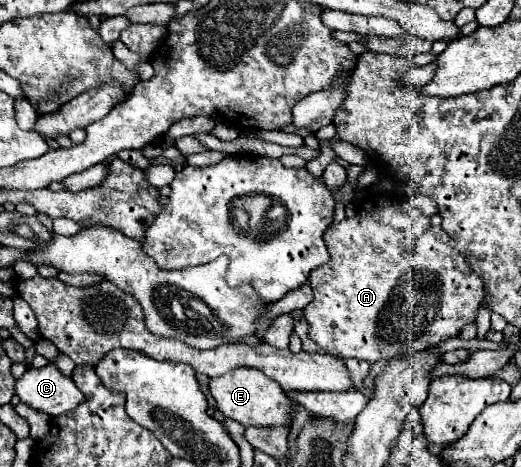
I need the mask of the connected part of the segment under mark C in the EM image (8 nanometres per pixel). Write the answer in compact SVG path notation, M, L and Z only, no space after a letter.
M54 364L28 368L16 382L16 396L48 416L66 414L84 400L84 394L76 388L72 378L64 376Z

